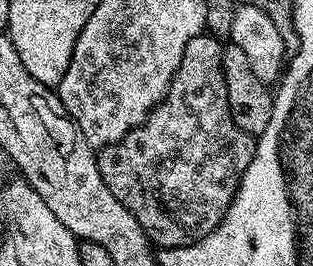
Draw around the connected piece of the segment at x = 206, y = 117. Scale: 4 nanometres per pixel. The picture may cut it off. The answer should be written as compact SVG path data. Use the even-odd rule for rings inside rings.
M204 32L193 36L193 40L189 40L189 44L185 44L185 56L181 56L181 64L173 76L166 96L151 109L151 115L137 128L130 130L120 142L112 146L102 147L97 154L101 180L105 180L109 192L113 192L113 196L117 196L117 200L121 200L121 204L125 204L125 208L129 208L129 212L133 212L137 224L141 224L141 228L147 233L149 241L159 248L188 246L194 242L200 242L202 238L209 236L209 232L216 230L219 226L219 221L227 215L231 201L235 199L239 182L245 176L245 172L255 155L256 139L250 134L241 132L241 128L237 128L237 124L233 124L233 116L229 112L229 96L225 92L225 78L221 68L223 47L224 43L209 33Z

